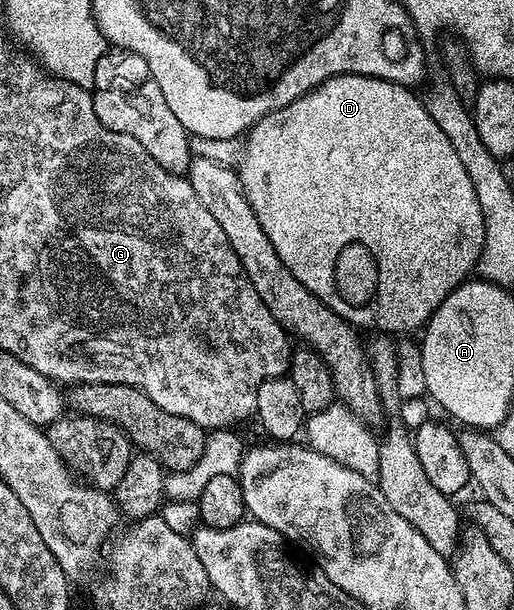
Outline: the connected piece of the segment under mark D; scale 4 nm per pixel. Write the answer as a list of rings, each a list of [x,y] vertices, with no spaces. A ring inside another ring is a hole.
[[[334,75],[308,94],[300,96],[292,105],[284,109],[269,111],[259,123],[255,123],[245,136],[246,158],[237,168],[242,181],[242,191],[260,221],[272,249],[276,249],[280,261],[324,305],[333,309],[341,319],[355,328],[371,327],[371,332],[385,333],[391,337],[402,337],[405,331],[417,332],[425,328],[426,322],[436,313],[436,309],[459,285],[471,278],[484,248],[484,220],[476,190],[464,169],[448,137],[440,126],[429,116],[425,102],[414,96],[415,92],[399,83],[384,81],[367,75]]]

